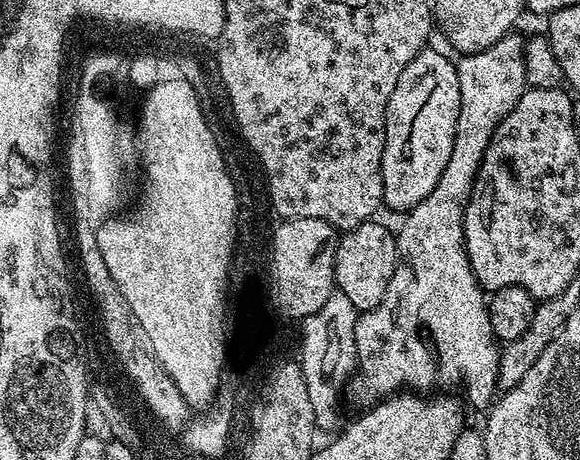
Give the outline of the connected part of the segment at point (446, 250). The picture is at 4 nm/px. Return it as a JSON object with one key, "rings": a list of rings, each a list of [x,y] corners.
{"rings":[[[512,31],[506,33],[501,39],[497,39],[497,43],[493,43],[493,47],[485,47],[476,53],[469,53],[460,56],[457,61],[459,71],[459,86],[461,87],[461,107],[457,115],[457,127],[453,135],[453,151],[449,155],[449,163],[445,163],[445,171],[441,171],[441,179],[437,179],[437,187],[433,187],[433,191],[429,191],[429,195],[425,195],[425,199],[421,199],[421,203],[417,203],[417,207],[413,207],[402,218],[403,226],[397,229],[395,239],[395,250],[399,258],[395,260],[395,270],[393,271],[393,279],[389,279],[389,287],[385,287],[385,299],[381,299],[381,303],[377,303],[377,307],[368,309],[358,314],[355,322],[355,363],[356,370],[351,375],[351,380],[345,386],[346,396],[351,396],[351,401],[355,405],[363,405],[359,407],[370,407],[378,405],[384,401],[386,397],[390,397],[403,390],[411,391],[431,391],[434,385],[460,385],[463,388],[462,396],[467,396],[466,404],[472,405],[475,409],[486,410],[488,406],[496,400],[499,384],[497,383],[497,375],[499,374],[499,355],[501,352],[500,342],[497,340],[493,327],[489,323],[489,311],[487,310],[488,298],[485,296],[485,291],[479,285],[479,280],[473,275],[471,264],[467,258],[467,248],[465,247],[465,235],[463,234],[463,216],[467,210],[467,205],[471,202],[471,192],[475,189],[475,178],[479,176],[479,169],[483,166],[483,156],[489,147],[489,143],[493,139],[496,127],[505,119],[505,115],[509,115],[509,111],[513,111],[513,107],[517,107],[517,103],[521,99],[521,95],[527,92],[529,86],[527,84],[527,76],[525,75],[525,55],[523,54],[522,36],[518,37],[518,32]]]}

